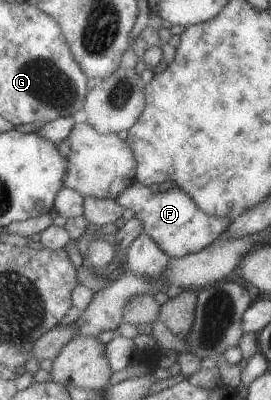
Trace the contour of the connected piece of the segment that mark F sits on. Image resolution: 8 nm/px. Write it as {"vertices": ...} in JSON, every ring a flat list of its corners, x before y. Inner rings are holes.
{"vertices":[[134,181,128,188,122,189,114,199,123,209,129,208,133,217,141,222,141,231,149,236,171,259,194,254,213,240,230,222,203,213,193,200,177,186,166,191,151,191,146,185]]}

